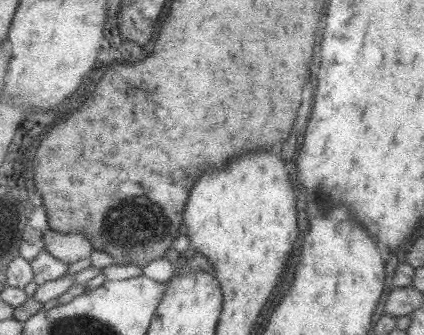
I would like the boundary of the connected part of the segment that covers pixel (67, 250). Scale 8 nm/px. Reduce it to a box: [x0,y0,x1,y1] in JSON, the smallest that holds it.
[42,227,96,265]

